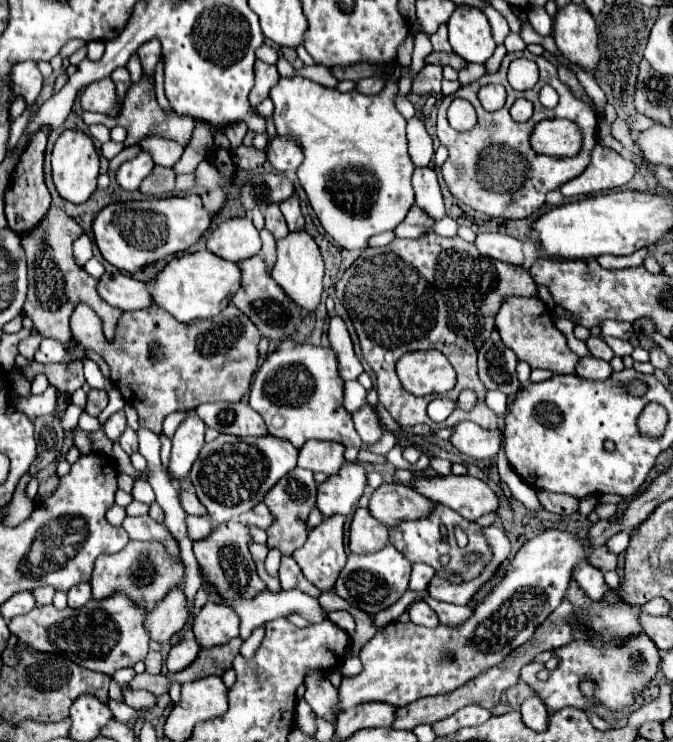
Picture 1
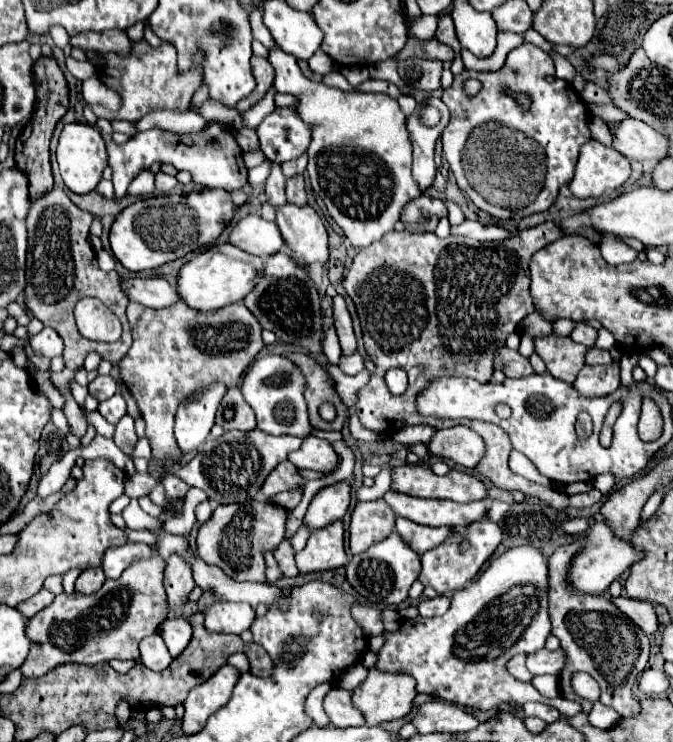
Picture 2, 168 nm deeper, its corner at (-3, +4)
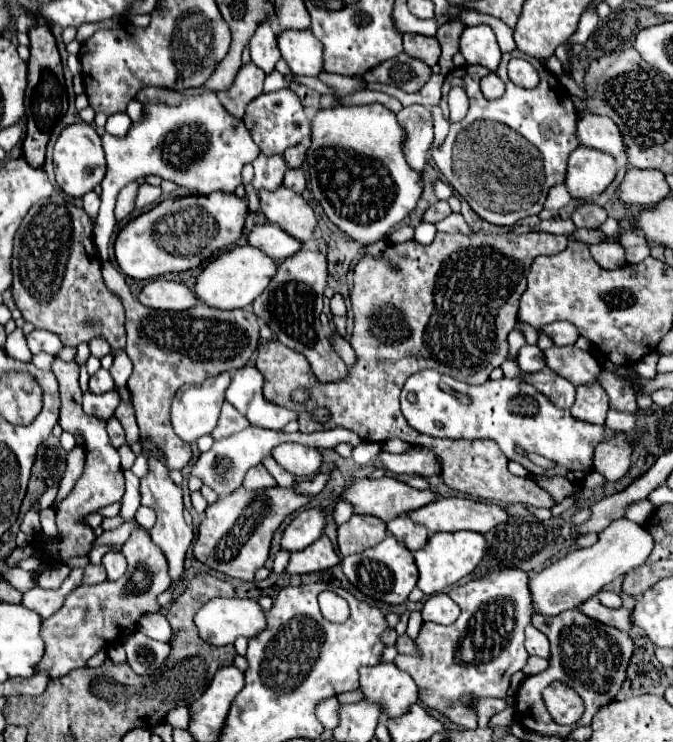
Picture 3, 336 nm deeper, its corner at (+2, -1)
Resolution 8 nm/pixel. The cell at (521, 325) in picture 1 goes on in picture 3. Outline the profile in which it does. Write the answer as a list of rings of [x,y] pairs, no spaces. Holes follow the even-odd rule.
[[[574,345],[568,347],[556,347],[544,351],[546,365],[552,371],[558,371],[558,375],[570,379],[574,385],[586,385],[586,383],[598,383],[598,377],[602,373],[600,363],[592,357],[588,351],[580,351]]]

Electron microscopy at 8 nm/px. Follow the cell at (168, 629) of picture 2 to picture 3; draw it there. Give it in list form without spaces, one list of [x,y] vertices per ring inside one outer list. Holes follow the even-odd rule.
[[[144,613],[138,619],[138,631],[142,631],[144,635],[148,635],[152,639],[164,641],[164,643],[168,643],[170,635],[172,635],[170,623],[166,621],[166,617],[162,613]]]

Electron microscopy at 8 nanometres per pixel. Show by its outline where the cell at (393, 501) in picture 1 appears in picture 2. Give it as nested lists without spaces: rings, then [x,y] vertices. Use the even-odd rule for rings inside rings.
[[[389,490],[383,500],[397,516],[427,526],[467,526],[475,520],[481,520],[487,512],[487,502],[459,504],[451,500],[425,500],[399,494],[395,490]]]

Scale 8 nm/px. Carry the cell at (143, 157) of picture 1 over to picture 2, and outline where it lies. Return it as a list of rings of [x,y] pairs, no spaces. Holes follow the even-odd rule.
[[[217,124],[203,128],[199,134],[173,134],[167,130],[153,128],[147,132],[139,132],[125,144],[111,144],[107,152],[109,152],[109,166],[113,168],[115,196],[123,198],[133,178],[141,170],[151,168],[155,162],[173,164],[177,166],[177,170],[189,170],[193,176],[193,182],[205,188],[221,188],[227,192],[243,188],[247,184],[247,168],[243,164],[243,150],[239,148],[239,144],[235,142],[229,130],[231,128],[221,128]]]

